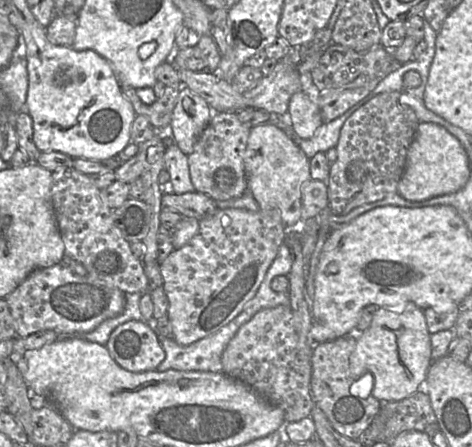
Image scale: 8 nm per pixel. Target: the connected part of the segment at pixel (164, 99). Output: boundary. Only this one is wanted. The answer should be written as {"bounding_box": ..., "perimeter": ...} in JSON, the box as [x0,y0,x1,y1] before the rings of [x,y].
{"bounding_box":[120,86,180,130],"perimeter":[[[120,86],[122,94],[131,103],[136,116],[145,116],[156,130],[169,127],[180,88],[166,86],[160,98],[152,105],[145,105],[136,95],[135,89]]]}

